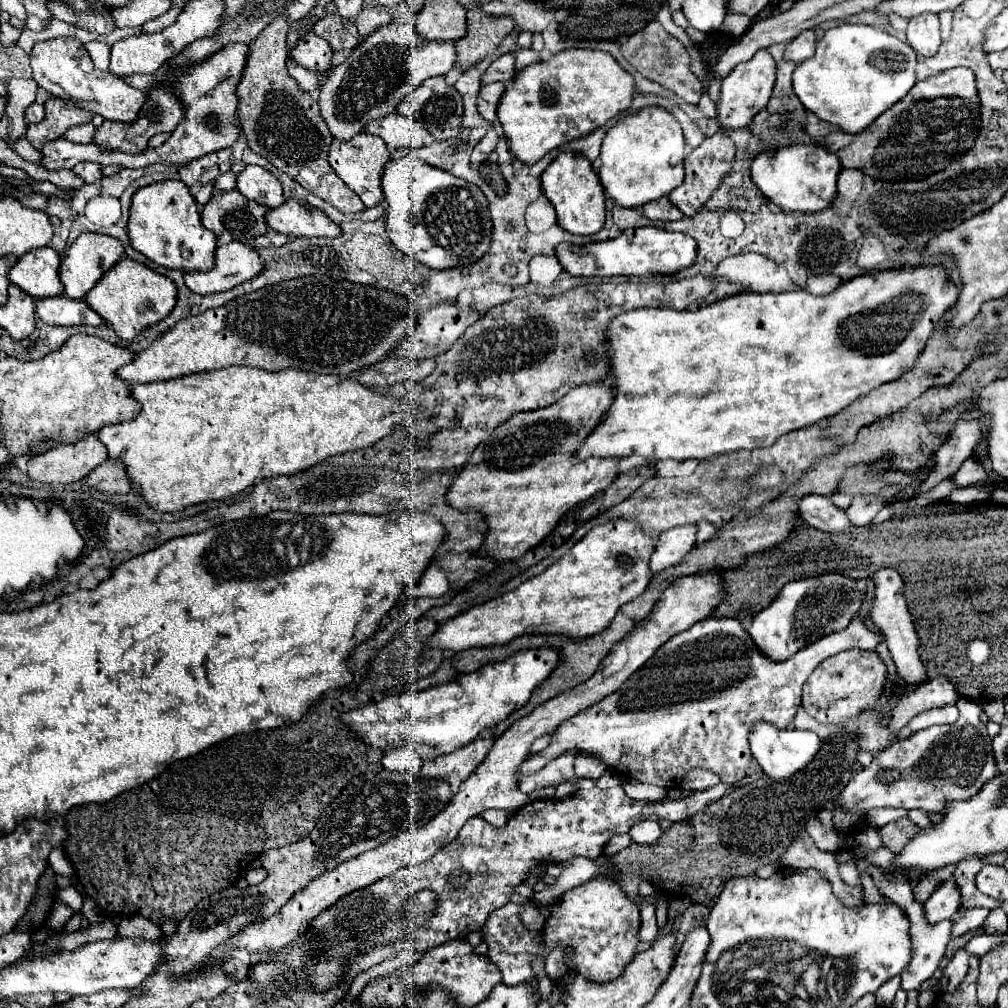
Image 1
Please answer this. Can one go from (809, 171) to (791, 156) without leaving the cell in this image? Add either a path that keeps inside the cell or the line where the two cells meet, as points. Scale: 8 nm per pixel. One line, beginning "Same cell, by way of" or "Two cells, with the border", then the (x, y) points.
Same cell, by way of (799, 167)

